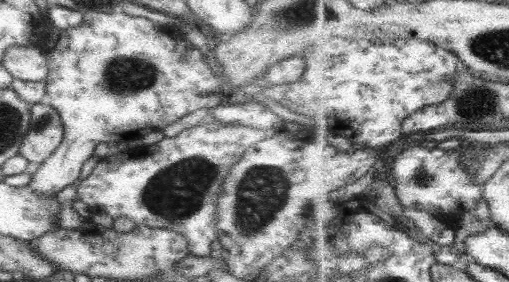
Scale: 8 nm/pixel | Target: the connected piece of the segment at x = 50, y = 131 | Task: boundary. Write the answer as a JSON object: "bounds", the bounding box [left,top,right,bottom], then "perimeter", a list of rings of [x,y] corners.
{"bounds":[18,105,63,174],"perimeter":[[[50,105],[29,106],[28,130],[18,147],[18,154],[27,160],[24,170],[32,174],[62,141],[63,128],[59,116]]]}

